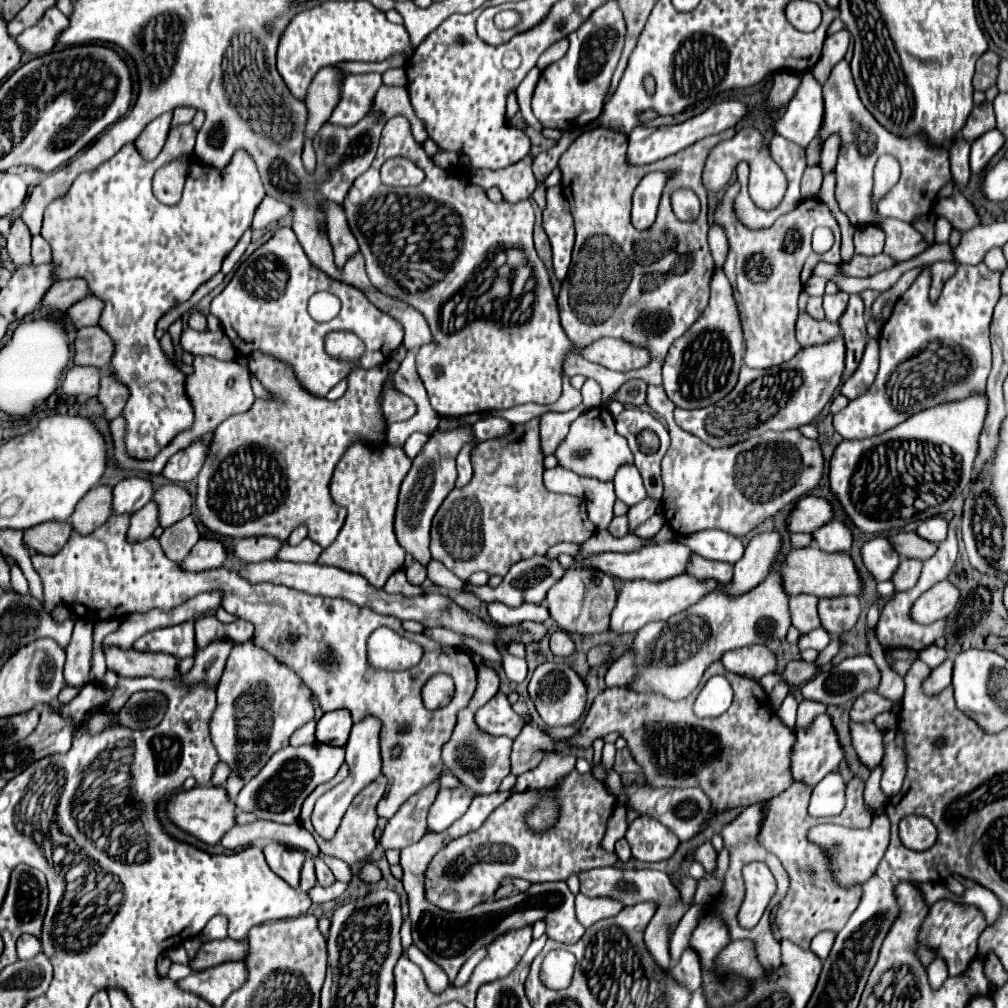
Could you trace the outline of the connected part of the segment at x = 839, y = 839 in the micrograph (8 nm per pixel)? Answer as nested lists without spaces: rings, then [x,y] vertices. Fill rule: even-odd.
[[[874,813],[872,825],[866,829],[846,829],[838,825],[814,825],[808,831],[808,839],[820,849],[824,849],[828,853],[828,859],[834,861],[832,875],[836,883],[844,887],[862,885],[874,875],[878,861],[884,855],[884,849],[888,847],[888,835],[890,835],[890,821],[886,813]]]

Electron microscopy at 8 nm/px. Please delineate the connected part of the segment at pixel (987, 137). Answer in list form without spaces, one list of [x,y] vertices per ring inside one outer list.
[[[992,129],[988,133],[984,133],[980,139],[976,139],[976,143],[972,143],[972,153],[970,153],[970,167],[972,173],[980,173],[986,163],[998,153],[998,149],[1004,145],[1004,135],[1000,135],[998,129]]]

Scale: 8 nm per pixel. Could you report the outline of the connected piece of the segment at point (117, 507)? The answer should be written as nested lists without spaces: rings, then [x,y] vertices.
[[[130,477],[120,481],[112,491],[112,513],[132,515],[142,509],[152,497],[152,483],[148,479]]]

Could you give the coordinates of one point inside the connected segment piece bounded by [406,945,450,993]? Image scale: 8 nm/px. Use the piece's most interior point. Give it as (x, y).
(437, 981)

